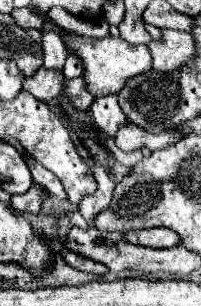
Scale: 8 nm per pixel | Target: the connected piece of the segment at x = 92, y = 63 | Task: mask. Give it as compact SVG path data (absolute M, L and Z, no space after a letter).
M74 35L72 39L66 39L66 45L70 49L74 49L78 53L78 57L84 61L84 81L88 85L88 91L94 97L118 93L130 77L152 71L150 49L146 45L130 45L120 37L90 39L90 37Z

